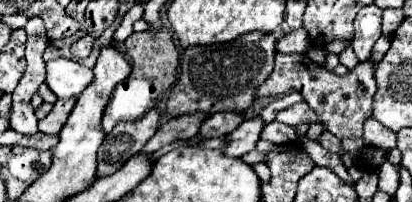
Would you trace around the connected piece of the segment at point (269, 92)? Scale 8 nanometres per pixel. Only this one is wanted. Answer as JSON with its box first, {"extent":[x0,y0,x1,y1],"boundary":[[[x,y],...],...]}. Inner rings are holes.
{"extent":[255,55,377,139],"boundary":[[[275,55],[275,67],[273,73],[267,77],[263,85],[257,87],[255,99],[259,97],[275,97],[275,95],[285,95],[293,91],[301,93],[303,99],[311,105],[311,109],[319,115],[323,127],[331,131],[335,137],[345,139],[345,137],[361,137],[363,135],[363,123],[367,117],[373,113],[373,95],[377,91],[375,77],[373,77],[373,63],[365,61],[359,63],[353,71],[349,71],[343,77],[337,77],[335,73],[329,73],[325,67],[315,65],[309,61],[309,57],[303,55]]]}

